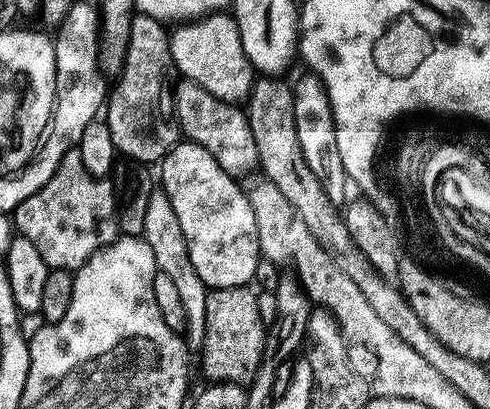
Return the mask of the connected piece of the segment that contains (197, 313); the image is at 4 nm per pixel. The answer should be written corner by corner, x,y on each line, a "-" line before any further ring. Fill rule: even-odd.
160,188
154,189
151,200
147,204
147,217
143,219
143,237
155,256
158,271
171,276
183,300
183,308
187,308
185,334
188,345
197,346
197,348
204,347
207,287
203,280
199,280
199,272
195,272
195,264
191,264
191,256
187,252
187,240
183,236
183,228
179,228
179,216
175,216
175,208
171,208
171,200

